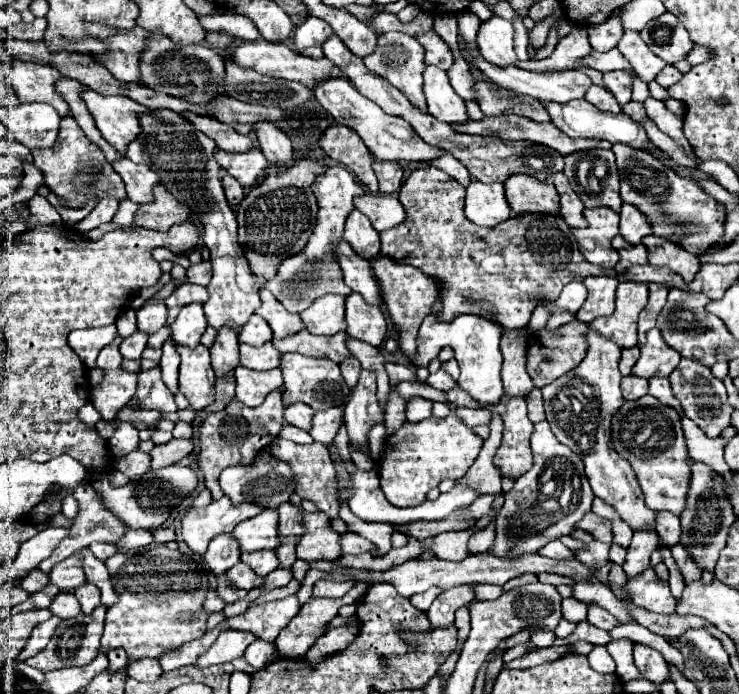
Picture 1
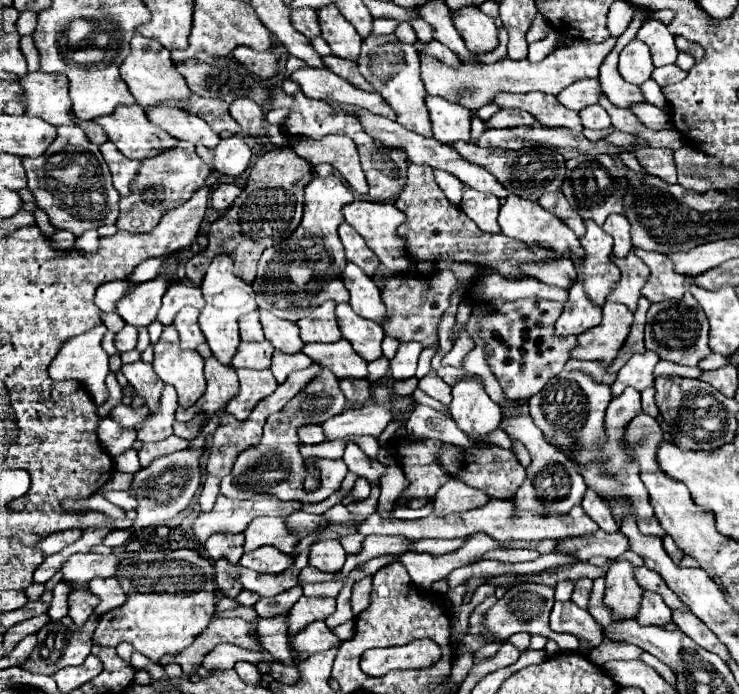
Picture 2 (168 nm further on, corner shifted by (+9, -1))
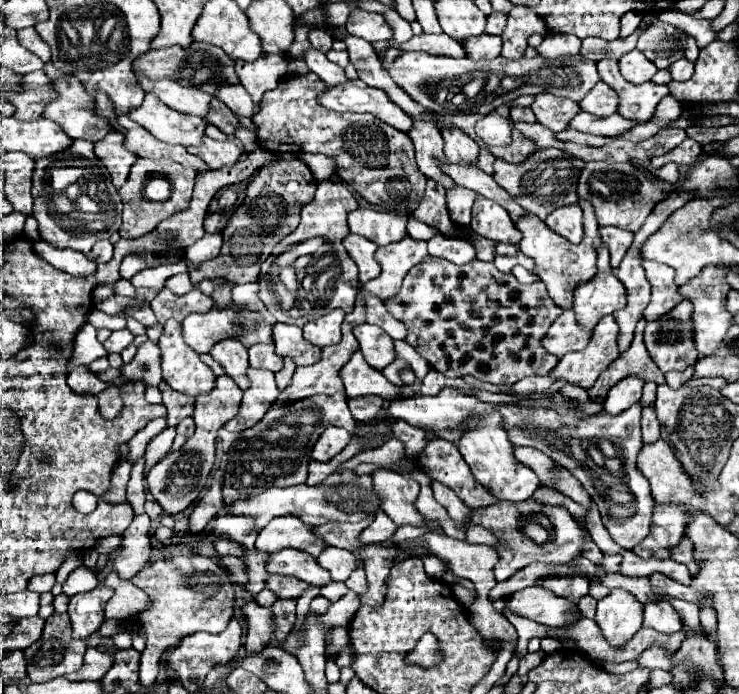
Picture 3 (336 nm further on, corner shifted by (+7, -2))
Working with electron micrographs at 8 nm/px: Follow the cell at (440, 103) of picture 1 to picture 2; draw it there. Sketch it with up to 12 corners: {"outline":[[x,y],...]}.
{"outline":[[425,96],[433,138],[471,140],[471,112],[441,96]]}

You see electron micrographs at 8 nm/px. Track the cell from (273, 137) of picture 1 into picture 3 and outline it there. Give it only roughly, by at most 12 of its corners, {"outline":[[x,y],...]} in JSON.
{"outline":[[221,85],[221,99],[239,117],[253,117],[253,101],[241,85]]}

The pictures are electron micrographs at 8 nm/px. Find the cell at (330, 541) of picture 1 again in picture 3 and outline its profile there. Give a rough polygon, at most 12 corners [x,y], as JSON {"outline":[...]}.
{"outline":[[327,547],[319,565],[333,581],[347,581],[357,557],[351,551]]}

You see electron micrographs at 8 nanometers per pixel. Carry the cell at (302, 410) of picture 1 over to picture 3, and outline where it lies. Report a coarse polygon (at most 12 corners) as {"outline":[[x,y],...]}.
{"outline":[[329,427],[315,443],[311,457],[327,463],[347,447],[351,435]]}

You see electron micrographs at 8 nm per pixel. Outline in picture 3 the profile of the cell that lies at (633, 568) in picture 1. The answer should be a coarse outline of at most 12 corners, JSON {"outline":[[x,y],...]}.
{"outline":[[613,589],[597,603],[595,623],[613,645],[641,629],[643,605]]}

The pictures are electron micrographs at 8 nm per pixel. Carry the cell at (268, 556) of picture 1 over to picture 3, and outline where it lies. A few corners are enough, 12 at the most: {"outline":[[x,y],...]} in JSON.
{"outline":[[297,549],[271,553],[269,573],[309,585],[331,583],[315,557]]}

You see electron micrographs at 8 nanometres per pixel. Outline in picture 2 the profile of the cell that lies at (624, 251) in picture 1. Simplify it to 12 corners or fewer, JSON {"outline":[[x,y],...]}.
{"outline":[[633,252],[613,256],[621,278],[607,300],[637,310],[649,268]]}

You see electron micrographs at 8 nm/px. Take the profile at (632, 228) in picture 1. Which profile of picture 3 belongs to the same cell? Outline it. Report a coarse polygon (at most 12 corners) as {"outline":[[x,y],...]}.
{"outline":[[617,227],[599,229],[617,267],[633,243],[633,233]]}

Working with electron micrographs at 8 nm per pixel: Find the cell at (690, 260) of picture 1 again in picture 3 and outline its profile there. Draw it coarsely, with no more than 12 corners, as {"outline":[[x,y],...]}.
{"outline":[[643,261],[651,283],[645,319],[657,321],[683,297],[669,265]]}

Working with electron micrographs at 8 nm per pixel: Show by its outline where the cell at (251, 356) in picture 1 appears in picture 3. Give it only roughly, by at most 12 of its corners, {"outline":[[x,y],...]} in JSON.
{"outline":[[273,345],[249,347],[251,367],[281,371]]}

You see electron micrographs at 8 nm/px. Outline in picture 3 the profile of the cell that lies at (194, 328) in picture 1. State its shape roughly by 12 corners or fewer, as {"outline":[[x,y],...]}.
{"outline":[[241,285],[233,305],[191,313],[185,343],[209,353],[235,337],[245,347],[273,343],[277,319],[255,289]]}

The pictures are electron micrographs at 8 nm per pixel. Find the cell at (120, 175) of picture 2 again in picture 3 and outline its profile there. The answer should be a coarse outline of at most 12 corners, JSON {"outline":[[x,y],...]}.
{"outline":[[113,129],[93,151],[119,189],[137,159]]}

